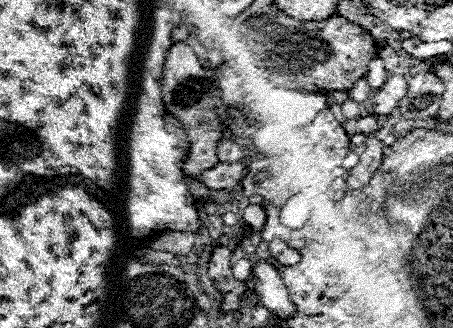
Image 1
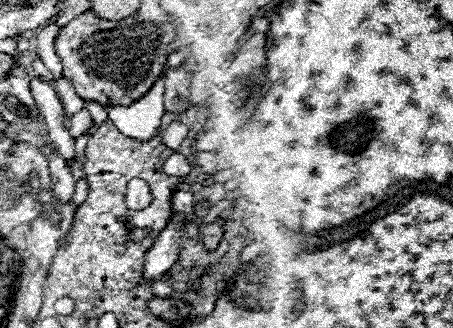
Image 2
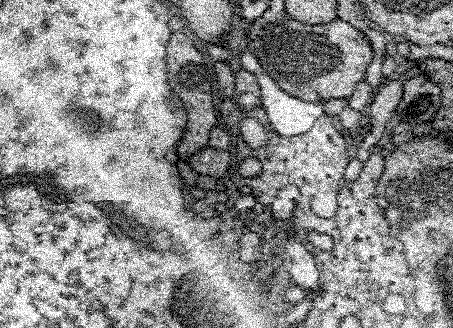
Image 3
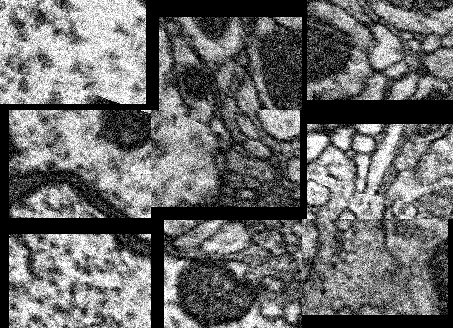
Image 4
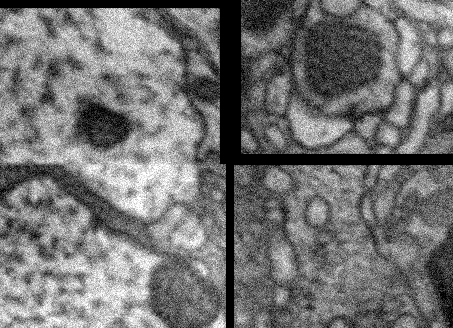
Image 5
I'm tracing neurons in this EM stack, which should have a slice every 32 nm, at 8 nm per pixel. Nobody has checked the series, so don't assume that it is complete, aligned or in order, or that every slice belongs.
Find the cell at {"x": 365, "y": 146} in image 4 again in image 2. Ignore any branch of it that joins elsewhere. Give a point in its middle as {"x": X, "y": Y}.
{"x": 79, "y": 123}

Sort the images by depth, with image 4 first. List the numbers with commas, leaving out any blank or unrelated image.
4, 5, 2, 3, 1

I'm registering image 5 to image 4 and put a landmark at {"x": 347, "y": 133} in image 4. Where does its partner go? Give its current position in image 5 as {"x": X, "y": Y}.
{"x": 375, "y": 122}

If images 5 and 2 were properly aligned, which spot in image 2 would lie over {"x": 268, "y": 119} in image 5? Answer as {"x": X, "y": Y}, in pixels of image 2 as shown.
{"x": 181, "y": 117}

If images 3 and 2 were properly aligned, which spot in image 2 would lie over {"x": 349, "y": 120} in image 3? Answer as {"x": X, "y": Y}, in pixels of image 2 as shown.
{"x": 82, "y": 120}

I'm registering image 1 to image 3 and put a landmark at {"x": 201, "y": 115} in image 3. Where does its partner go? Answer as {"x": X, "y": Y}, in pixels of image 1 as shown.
{"x": 203, "y": 134}

